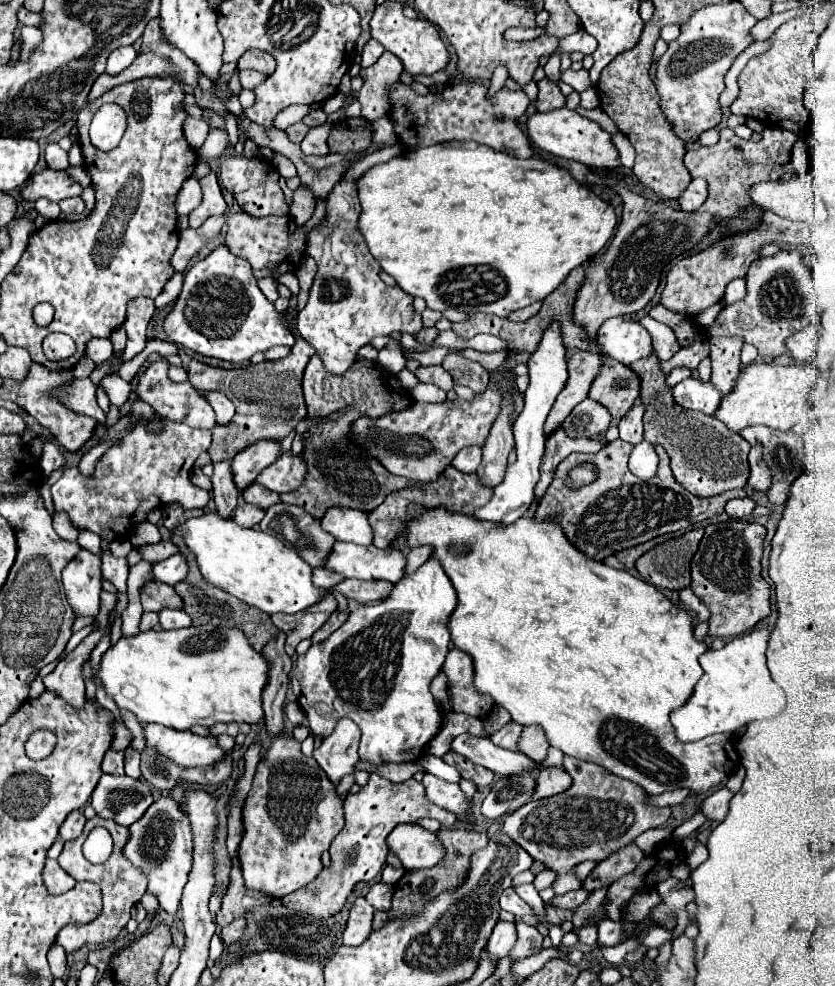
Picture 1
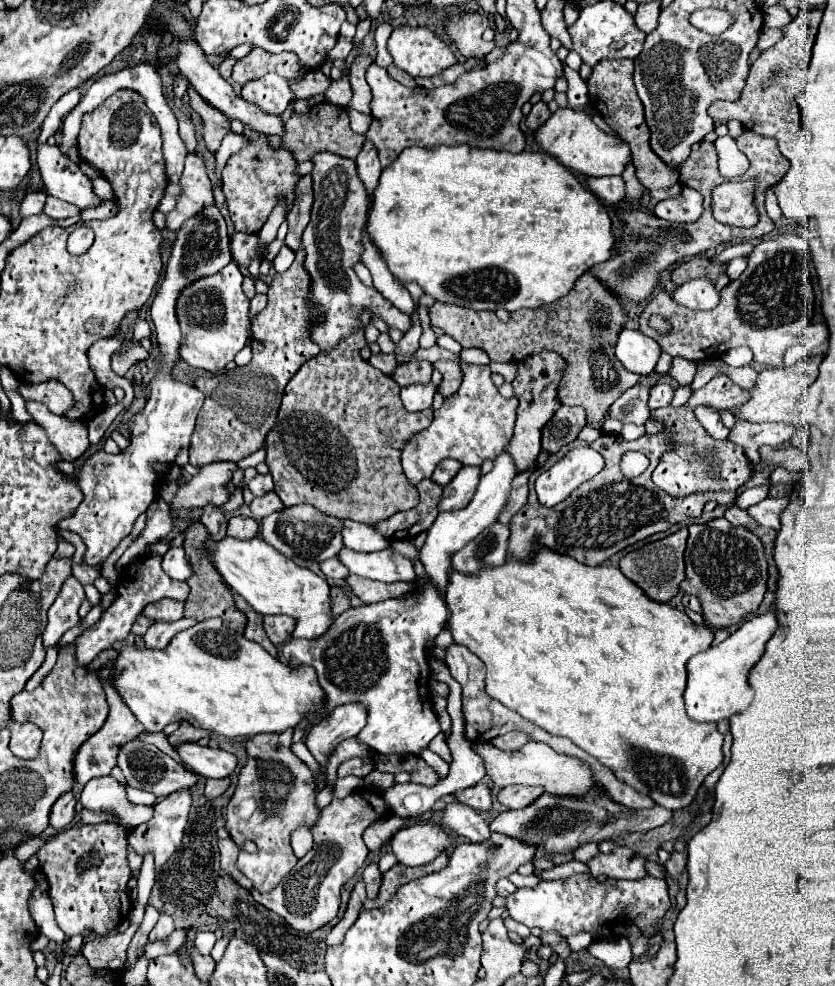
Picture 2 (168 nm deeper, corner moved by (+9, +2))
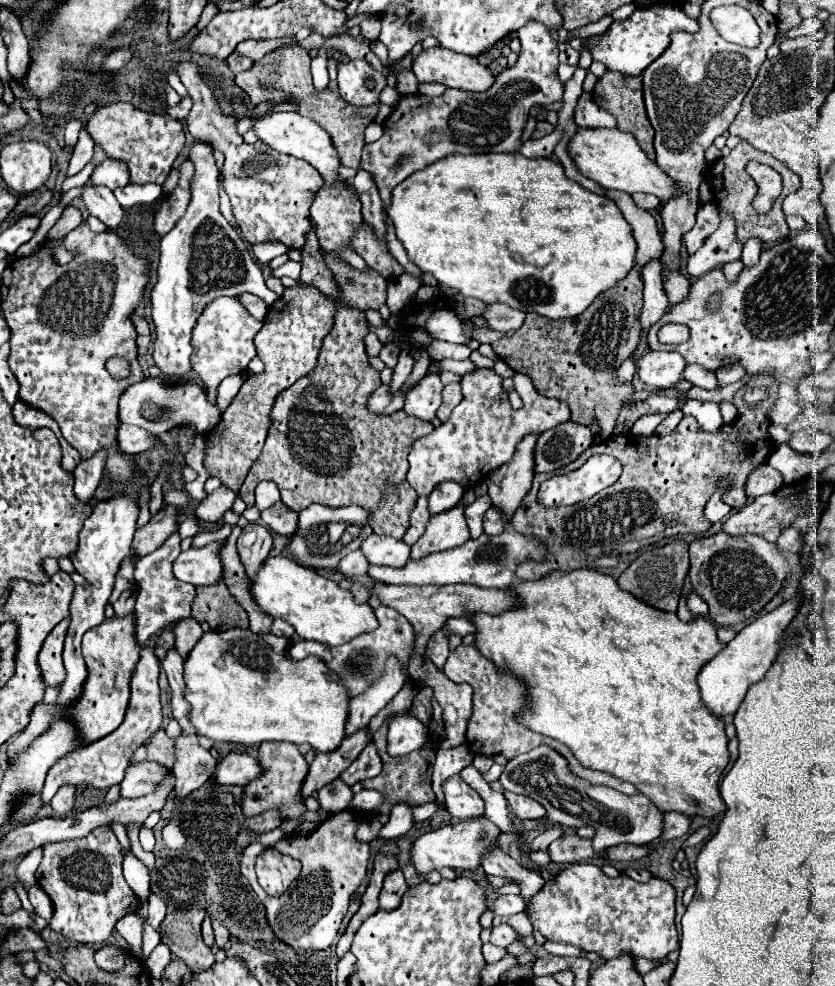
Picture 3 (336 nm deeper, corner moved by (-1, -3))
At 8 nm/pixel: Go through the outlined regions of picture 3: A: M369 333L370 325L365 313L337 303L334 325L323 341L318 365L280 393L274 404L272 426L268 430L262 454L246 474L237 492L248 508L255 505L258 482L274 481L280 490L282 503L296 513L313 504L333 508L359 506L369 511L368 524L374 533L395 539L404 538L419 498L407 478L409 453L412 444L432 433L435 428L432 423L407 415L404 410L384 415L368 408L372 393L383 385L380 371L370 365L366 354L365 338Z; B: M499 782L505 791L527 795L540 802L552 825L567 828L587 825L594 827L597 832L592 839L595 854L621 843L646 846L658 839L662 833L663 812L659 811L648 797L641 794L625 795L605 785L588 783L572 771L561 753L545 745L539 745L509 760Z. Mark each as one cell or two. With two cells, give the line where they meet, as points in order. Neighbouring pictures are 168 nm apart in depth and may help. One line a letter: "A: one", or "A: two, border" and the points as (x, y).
A: one
B: one

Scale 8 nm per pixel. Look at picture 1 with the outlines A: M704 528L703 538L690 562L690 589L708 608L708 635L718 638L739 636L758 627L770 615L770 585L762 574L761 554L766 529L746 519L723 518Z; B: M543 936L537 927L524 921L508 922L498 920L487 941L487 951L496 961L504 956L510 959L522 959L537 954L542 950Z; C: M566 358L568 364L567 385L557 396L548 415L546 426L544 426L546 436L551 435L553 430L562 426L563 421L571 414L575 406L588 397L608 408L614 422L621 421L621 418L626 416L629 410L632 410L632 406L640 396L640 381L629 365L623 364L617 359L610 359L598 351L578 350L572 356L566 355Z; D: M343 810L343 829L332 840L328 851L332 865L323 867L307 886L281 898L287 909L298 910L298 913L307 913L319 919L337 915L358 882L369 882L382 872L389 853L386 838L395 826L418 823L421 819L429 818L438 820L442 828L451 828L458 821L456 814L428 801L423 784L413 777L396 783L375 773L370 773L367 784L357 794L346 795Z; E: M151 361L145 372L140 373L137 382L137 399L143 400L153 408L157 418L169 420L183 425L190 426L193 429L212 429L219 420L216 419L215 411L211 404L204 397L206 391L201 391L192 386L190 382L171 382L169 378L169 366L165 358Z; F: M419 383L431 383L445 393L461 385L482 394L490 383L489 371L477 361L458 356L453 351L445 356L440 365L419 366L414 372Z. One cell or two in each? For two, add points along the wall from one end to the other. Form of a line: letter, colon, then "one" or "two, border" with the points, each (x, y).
A: one
B: two, border (516, 922), (515, 943), (508, 952), (508, 955)
C: two, border (609, 358), (603, 363), (591, 382), (588, 392), (589, 396)
D: one
E: one
F: two, border (439, 365), (452, 377), (456, 384)

